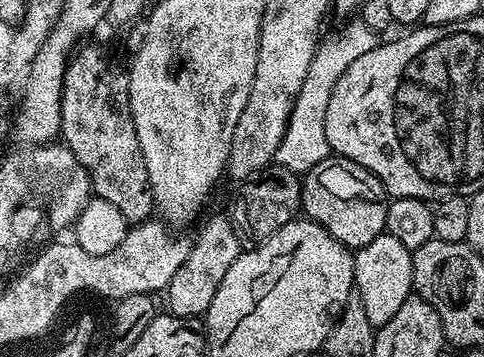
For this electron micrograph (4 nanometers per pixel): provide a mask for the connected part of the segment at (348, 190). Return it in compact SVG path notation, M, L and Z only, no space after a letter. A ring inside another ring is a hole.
M332 154L310 168L301 181L302 215L329 230L337 242L358 250L373 242L373 238L384 235L389 194L383 189L383 183L365 170L365 166Z

